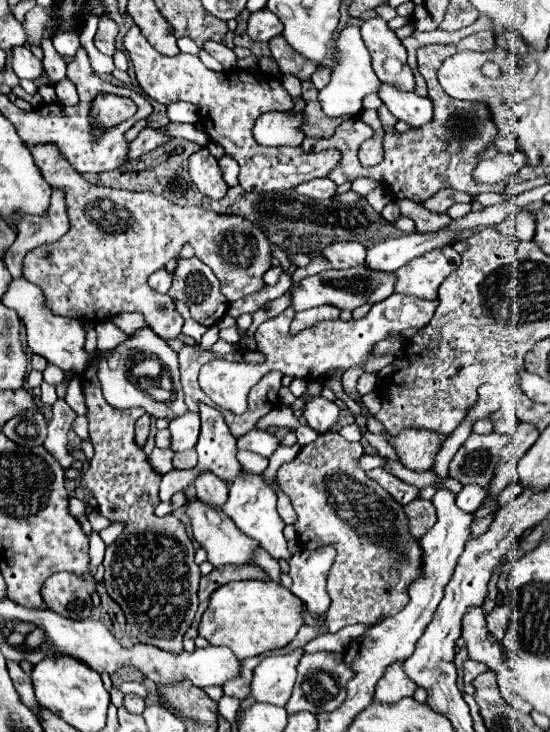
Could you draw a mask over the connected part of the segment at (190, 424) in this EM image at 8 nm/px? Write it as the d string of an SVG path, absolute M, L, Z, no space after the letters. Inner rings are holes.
M185 413L181 417L175 417L169 423L169 431L171 431L171 451L187 451L193 449L199 437L199 413Z

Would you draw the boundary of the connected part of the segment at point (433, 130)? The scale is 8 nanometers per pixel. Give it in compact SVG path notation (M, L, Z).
M479 31L475 35L469 35L461 39L459 43L449 43L449 45L423 45L417 49L417 63L419 63L419 73L425 77L427 87L429 87L429 99L433 101L433 119L431 123L419 128L411 128L404 133L385 132L383 137L383 147L385 147L385 159L375 165L375 167L363 167L359 163L357 151L361 144L371 138L374 130L365 125L359 117L345 119L335 135L331 137L305 137L301 147L309 151L321 151L335 147L341 151L341 165L329 175L329 179L335 181L335 185L355 181L357 177L371 177L375 181L381 181L395 199L413 199L417 203L423 203L425 199L433 197L439 189L451 187L469 195L477 195L483 191L501 191L493 189L493 185L477 185L471 177L471 171L479 163L479 155L485 153L489 141L495 141L497 137L497 127L493 123L493 117L489 113L487 103L483 101L463 101L463 99L453 99L449 97L441 85L437 83L437 69L441 63L459 53L459 51L491 51L495 47L495 37L493 31Z

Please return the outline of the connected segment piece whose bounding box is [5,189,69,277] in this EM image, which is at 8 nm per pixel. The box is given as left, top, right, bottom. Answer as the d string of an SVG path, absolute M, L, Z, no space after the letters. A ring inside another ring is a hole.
M53 189L49 211L45 215L25 215L17 223L17 239L5 255L5 265L13 277L23 277L23 257L37 245L57 241L69 229L65 199L59 189Z

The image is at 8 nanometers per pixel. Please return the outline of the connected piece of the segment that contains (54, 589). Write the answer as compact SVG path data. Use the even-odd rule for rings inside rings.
M55 573L43 583L43 601L47 607L69 619L87 619L91 613L91 593L95 591L93 575L73 577Z

